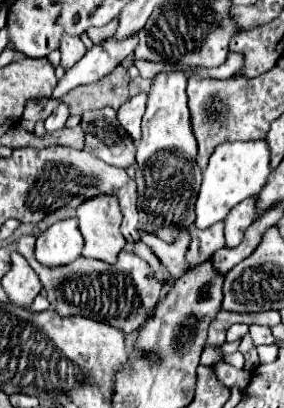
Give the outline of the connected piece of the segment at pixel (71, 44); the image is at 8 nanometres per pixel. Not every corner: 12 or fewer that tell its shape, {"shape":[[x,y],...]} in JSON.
{"shape":[[64,33],[60,41],[64,69],[86,53],[80,37]]}

